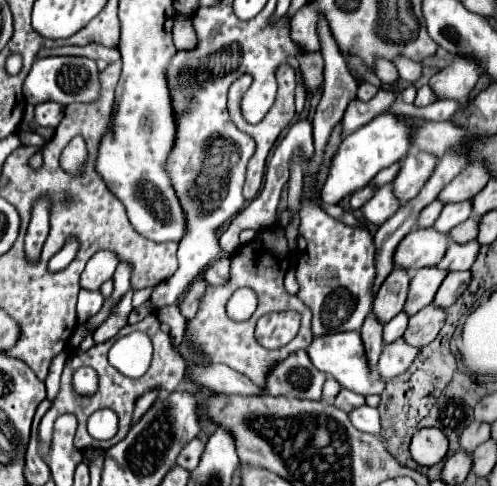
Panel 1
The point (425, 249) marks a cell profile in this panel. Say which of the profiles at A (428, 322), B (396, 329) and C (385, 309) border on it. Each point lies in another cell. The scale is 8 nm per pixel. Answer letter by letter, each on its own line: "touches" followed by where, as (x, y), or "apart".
A: apart
B: apart
C: touches (403, 270)

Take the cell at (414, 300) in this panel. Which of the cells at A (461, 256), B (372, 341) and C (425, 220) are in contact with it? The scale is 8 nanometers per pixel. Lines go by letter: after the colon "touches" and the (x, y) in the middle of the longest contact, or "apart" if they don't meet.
A: touches (441, 269)
B: apart
C: apart

